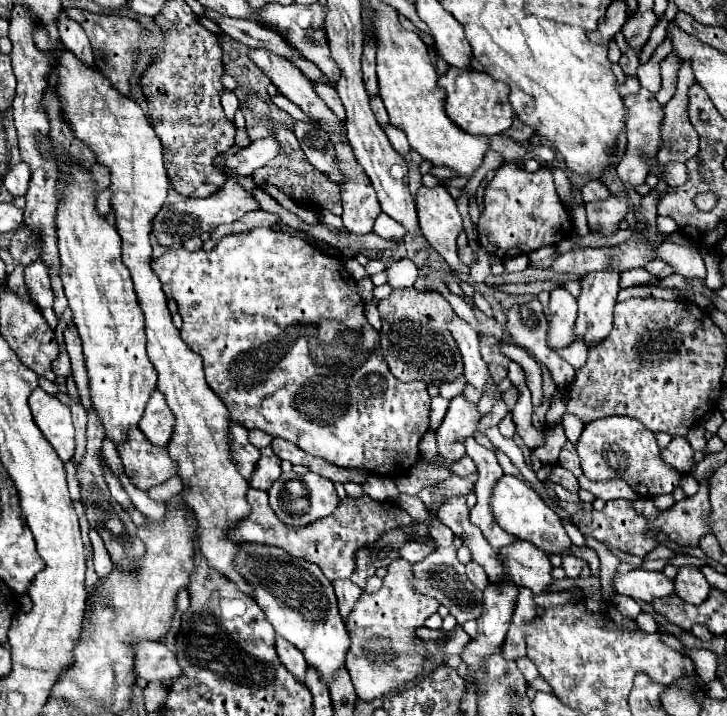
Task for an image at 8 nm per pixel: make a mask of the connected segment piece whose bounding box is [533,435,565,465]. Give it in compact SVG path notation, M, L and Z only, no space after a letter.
M561 435L549 437L543 447L537 447L537 449L533 451L533 455L535 455L543 465L555 463L557 457L559 457L559 451L561 451L561 447L563 447L563 443L565 443L565 437L561 437Z

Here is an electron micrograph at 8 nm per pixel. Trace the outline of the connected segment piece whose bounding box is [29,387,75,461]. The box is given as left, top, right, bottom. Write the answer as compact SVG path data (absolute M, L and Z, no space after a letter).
M39 387L31 393L29 407L33 421L53 445L61 461L71 461L75 455L75 429L69 407Z

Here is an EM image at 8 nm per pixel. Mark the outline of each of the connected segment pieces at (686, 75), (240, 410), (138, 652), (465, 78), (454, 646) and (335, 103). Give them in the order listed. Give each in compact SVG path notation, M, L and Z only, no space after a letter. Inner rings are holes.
M685 61L679 69L677 91L671 101L665 105L663 121L663 145L657 153L659 167L665 167L669 161L687 161L697 153L697 131L687 119L687 89L695 81L691 65Z
M269 227L265 229L251 229L241 235L227 235L223 237L213 251L187 251L183 247L169 249L161 257L151 261L151 267L155 269L157 277L163 283L163 291L167 299L175 299L179 305L179 315L182 317L180 335L183 341L203 357L203 369L207 377L207 385L219 395L225 403L225 407L231 413L233 423L241 423L247 429L261 429L269 433L271 437L283 437L291 443L295 443L299 449L303 449L309 455L321 457L337 467L359 467L367 469L377 475L385 477L397 477L403 475L409 467L413 467L419 459L419 439L429 429L429 403L431 397L427 393L425 383L411 381L403 383L385 365L385 359L381 357L379 347L379 333L369 325L365 317L365 303L357 293L355 279L347 273L343 259L335 255L327 255L321 249L313 247L311 243L291 237L281 231L273 231Z
M141 641L135 645L135 673L147 681L171 683L181 677L177 655L163 643Z
M449 67L447 73L439 77L439 83L447 91L445 111L449 119L463 131L471 135L483 135L483 131L507 131L511 127L515 113L509 105L509 85L493 81L491 77L487 77L487 73L475 71L471 67Z
M457 625L455 627L455 635L451 637L451 641L449 641L449 645L447 645L447 655L459 655L461 653L461 649L463 649L463 645L469 641L469 635L461 629L461 625Z
M313 83L313 87L315 87L317 95L335 111L335 115L341 117L341 119L345 119L345 109L341 105L341 99L337 97L337 91L333 87L329 87L327 83Z

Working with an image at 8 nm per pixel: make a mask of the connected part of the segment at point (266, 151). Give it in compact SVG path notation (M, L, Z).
M265 137L253 141L247 149L237 151L233 157L227 159L227 165L237 175L251 175L255 169L265 167L271 159L279 153L279 141L275 137Z

